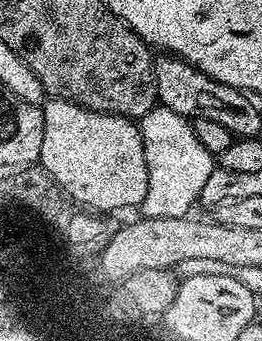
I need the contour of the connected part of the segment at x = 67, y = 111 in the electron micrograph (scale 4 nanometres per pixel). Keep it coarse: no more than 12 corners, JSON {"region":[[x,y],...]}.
{"region":[[42,107],[40,165],[95,213],[148,193],[139,124]]}

